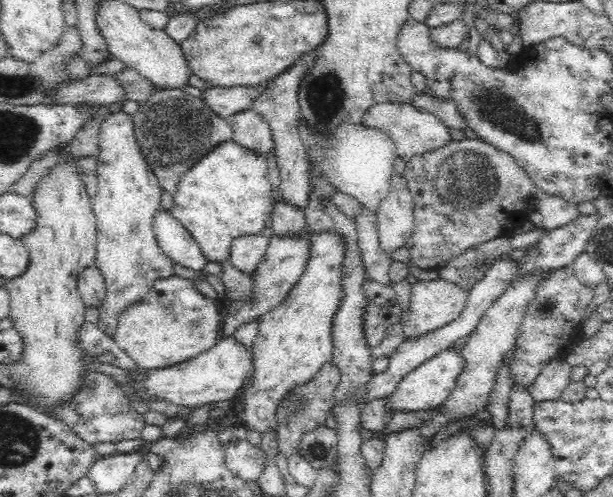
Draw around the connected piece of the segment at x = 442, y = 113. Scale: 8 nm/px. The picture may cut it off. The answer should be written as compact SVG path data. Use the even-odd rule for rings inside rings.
M416 95L416 98L407 104L422 112L429 112L437 116L443 121L444 125L450 128L465 130L468 127L464 117L460 116L460 113L457 111L457 104L453 100L441 100L429 95Z

